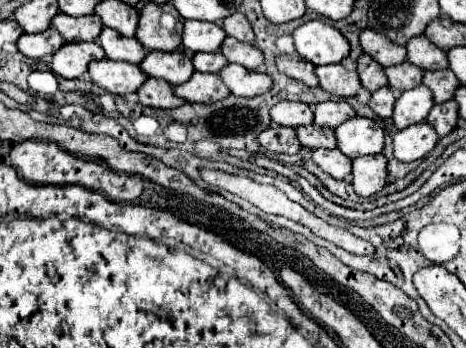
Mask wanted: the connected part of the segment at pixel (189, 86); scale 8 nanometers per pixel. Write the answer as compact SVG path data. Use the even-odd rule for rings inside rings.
M193 73L189 81L175 87L175 95L189 103L215 103L229 95L229 89L215 73Z

